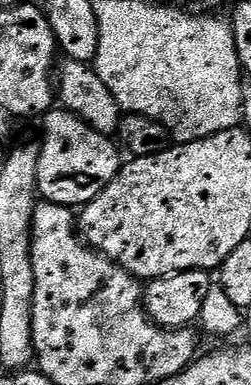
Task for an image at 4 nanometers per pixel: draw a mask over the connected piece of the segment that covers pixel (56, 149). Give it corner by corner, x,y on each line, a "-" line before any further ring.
52,110
42,117
43,144
38,145
39,196
48,204
64,204
69,209
97,198
124,166
125,156
110,135
98,132
90,124
66,110

